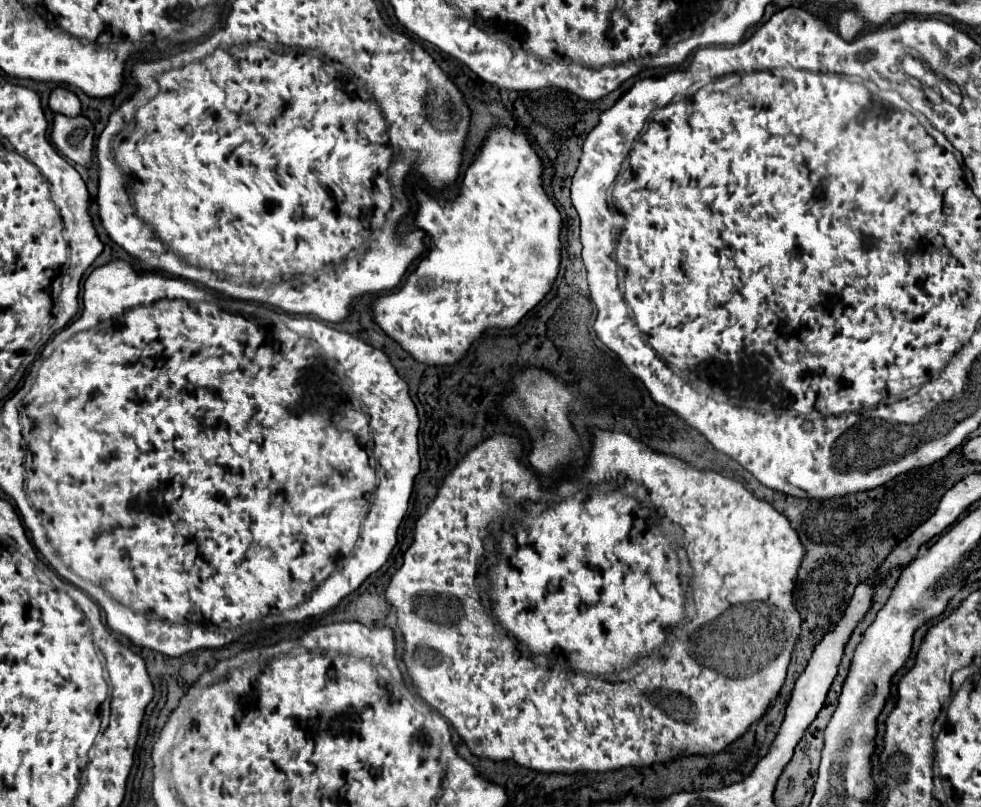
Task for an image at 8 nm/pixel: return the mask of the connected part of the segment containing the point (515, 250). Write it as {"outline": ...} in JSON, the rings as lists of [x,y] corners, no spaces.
{"outline":[[[496,128],[496,132],[492,130],[490,136],[486,138],[484,142],[484,148],[480,152],[480,156],[470,164],[470,168],[466,170],[466,176],[462,178],[462,186],[460,186],[460,196],[452,202],[446,202],[446,200],[436,200],[428,194],[424,194],[422,190],[416,192],[416,198],[418,198],[418,214],[416,214],[416,226],[422,228],[434,248],[418,262],[416,270],[408,276],[406,284],[394,292],[394,294],[388,294],[388,296],[382,296],[374,302],[374,320],[378,322],[378,326],[390,336],[394,338],[406,352],[410,352],[418,362],[424,362],[424,364],[436,364],[436,366],[446,366],[446,364],[454,364],[458,362],[466,350],[470,348],[470,344],[486,330],[486,328],[512,328],[516,326],[524,314],[528,310],[532,310],[550,290],[550,284],[554,282],[556,274],[558,274],[558,266],[560,266],[560,228],[562,228],[562,218],[560,218],[560,212],[556,210],[556,206],[550,202],[550,198],[544,194],[542,190],[542,184],[540,184],[540,174],[542,174],[542,162],[538,158],[538,154],[534,152],[534,148],[530,146],[528,138],[522,136],[522,134],[514,134],[506,128]]]}

